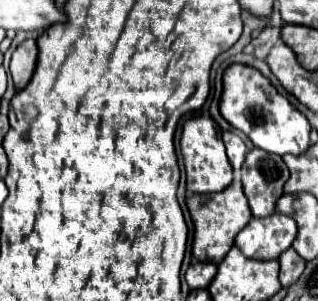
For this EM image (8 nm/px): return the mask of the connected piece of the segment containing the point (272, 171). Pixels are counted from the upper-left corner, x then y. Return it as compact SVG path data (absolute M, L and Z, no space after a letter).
M251 149L247 153L241 181L253 217L269 217L275 211L287 179L289 169L279 155L269 155L263 149Z

